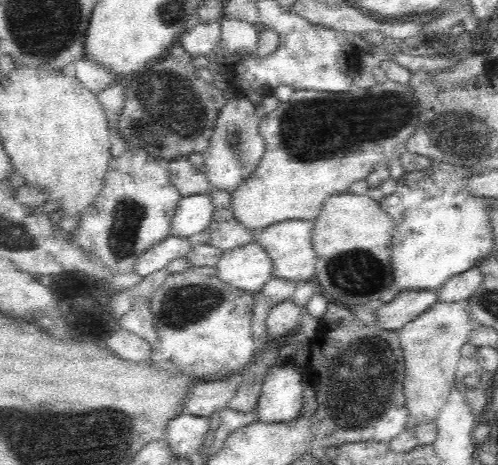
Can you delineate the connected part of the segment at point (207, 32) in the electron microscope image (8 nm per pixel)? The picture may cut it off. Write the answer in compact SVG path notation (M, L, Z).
M221 19L212 22L199 22L196 26L184 30L178 36L178 43L191 57L214 54L220 46Z

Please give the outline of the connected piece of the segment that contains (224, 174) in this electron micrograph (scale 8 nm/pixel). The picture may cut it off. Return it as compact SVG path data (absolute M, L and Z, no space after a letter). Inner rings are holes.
M246 98L228 100L222 107L208 148L202 153L210 186L226 190L226 192L234 192L262 158L265 144L258 132L259 118L254 112L254 104Z

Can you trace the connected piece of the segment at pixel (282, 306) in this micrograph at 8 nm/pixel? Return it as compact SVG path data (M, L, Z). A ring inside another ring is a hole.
M293 300L271 306L265 320L264 339L272 340L298 331L301 308L302 306L298 306Z

